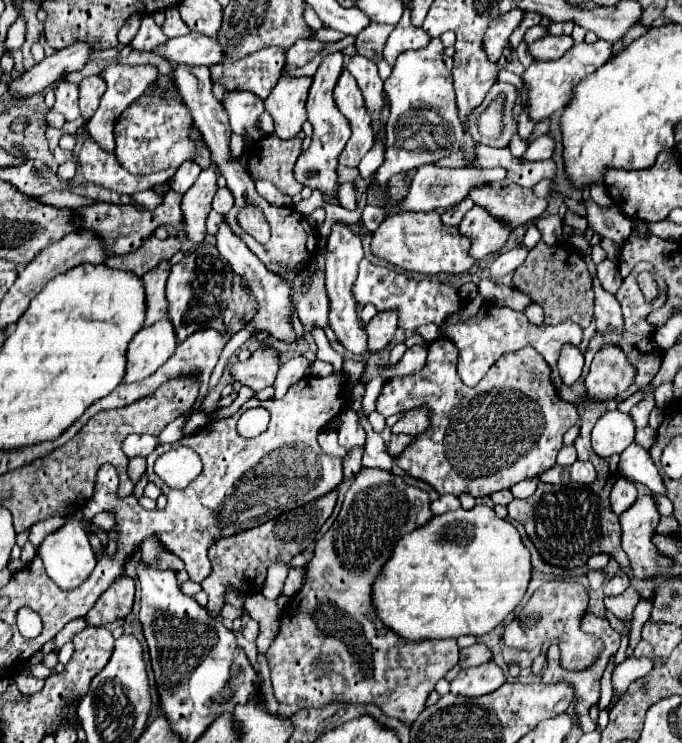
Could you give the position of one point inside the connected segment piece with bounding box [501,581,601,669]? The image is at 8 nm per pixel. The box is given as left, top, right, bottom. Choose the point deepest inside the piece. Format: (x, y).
(553, 613)

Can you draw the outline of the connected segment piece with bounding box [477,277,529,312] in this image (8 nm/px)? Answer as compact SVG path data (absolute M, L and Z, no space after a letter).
M489 277L481 279L477 287L479 287L479 293L481 293L487 301L495 301L495 305L511 307L511 309L519 312L523 312L529 305L529 299L527 299L523 293L519 293L519 291L513 289L513 287L505 287L505 285L501 285L501 283L495 283L495 281L491 281Z

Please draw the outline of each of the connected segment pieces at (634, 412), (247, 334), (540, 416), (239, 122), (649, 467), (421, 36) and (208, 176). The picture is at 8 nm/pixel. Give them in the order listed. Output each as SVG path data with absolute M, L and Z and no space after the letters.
M645 385L645 387L641 389L641 393L643 393L643 399L641 399L637 405L633 405L633 407L631 407L631 411L629 411L629 415L635 419L635 421L633 421L633 423L635 423L635 427L647 427L649 413L651 413L651 409L655 407L651 387L649 387L649 385Z
M223 223L219 227L219 233L217 233L217 249L221 253L223 259L227 259L231 271L233 271L233 277L241 283L241 287L245 287L253 297L255 301L259 303L259 313L255 315L255 319L252 319L246 324L246 327L242 328L240 331L235 333L230 341L227 343L223 349L219 361L215 366L208 387L208 392L210 392L219 382L224 367L227 363L229 356L231 356L235 351L237 351L248 339L251 338L252 334L263 327L263 329L269 329L271 335L283 343L297 343L297 333L293 331L291 327L291 305L289 305L289 285L281 283L281 279L277 275L273 275L249 249L247 245L237 239L237 235L231 233L229 225Z
M439 337L427 349L427 363L417 375L405 379L387 379L377 399L377 411L385 417L409 409L429 411L429 429L419 433L409 447L397 455L395 463L413 479L429 483L439 495L471 493L473 497L487 497L495 491L511 489L521 479L539 477L555 465L555 457L563 445L565 431L577 423L577 407L559 399L553 383L549 381L549 365L533 347L523 347L515 353L503 355L489 373L475 385L467 387L457 375L457 347L449 339Z
M229 91L223 95L223 107L229 113L233 133L243 135L249 133L255 143L263 137L263 133L257 129L257 119L265 111L263 101L249 93L249 91Z
M631 443L623 453L621 453L621 475L633 483L643 483L645 487L651 489L651 493L665 495L665 485L661 483L661 477L657 473L657 467L645 447L639 443Z
M405 9L401 21L395 25L393 33L387 39L385 53L383 53L385 61L393 67L399 53L409 51L409 49L423 49L429 43L429 39L431 37L423 29L417 29L411 25L411 11Z
M215 165L209 169L201 171L197 177L195 185L183 195L181 201L181 211L183 211L183 225L185 225L185 235L193 243L201 243L207 235L205 221L211 211L211 199L217 191L217 175L215 175Z

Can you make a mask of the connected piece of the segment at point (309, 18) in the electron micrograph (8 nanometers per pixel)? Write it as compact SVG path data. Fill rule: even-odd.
M307 3L305 5L304 19L309 27L311 27L313 30L320 30L325 28L323 22L319 19L312 7Z

